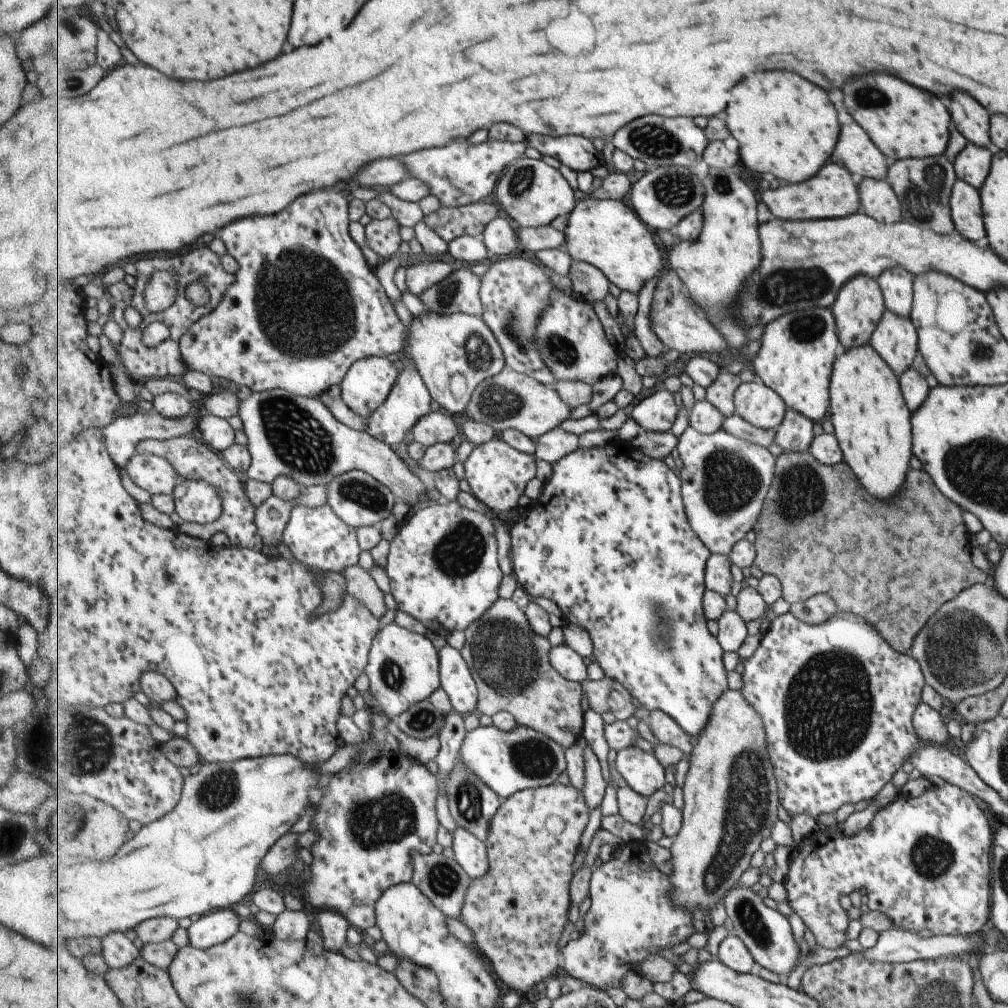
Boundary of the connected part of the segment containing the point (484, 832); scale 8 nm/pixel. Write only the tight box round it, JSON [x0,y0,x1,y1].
[446,757,504,842]

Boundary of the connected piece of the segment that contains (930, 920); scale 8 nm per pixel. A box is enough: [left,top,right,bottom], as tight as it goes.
[783,783,991,950]

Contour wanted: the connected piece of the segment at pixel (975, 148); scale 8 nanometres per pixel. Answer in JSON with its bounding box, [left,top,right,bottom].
[952,141,991,190]

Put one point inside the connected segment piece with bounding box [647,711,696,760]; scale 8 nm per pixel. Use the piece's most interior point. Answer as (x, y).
(665, 728)

